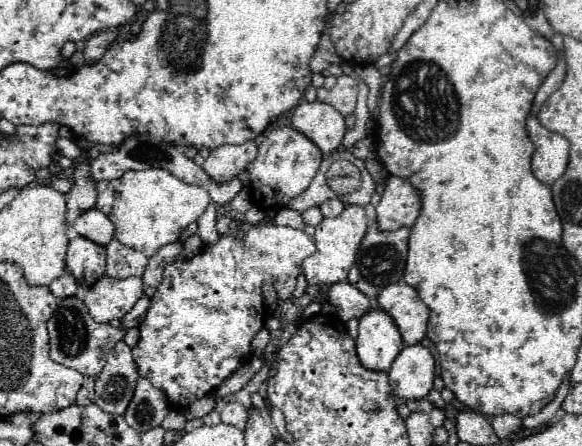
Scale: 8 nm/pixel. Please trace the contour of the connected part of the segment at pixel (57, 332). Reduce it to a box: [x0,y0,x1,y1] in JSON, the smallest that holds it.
[47,296,149,376]

